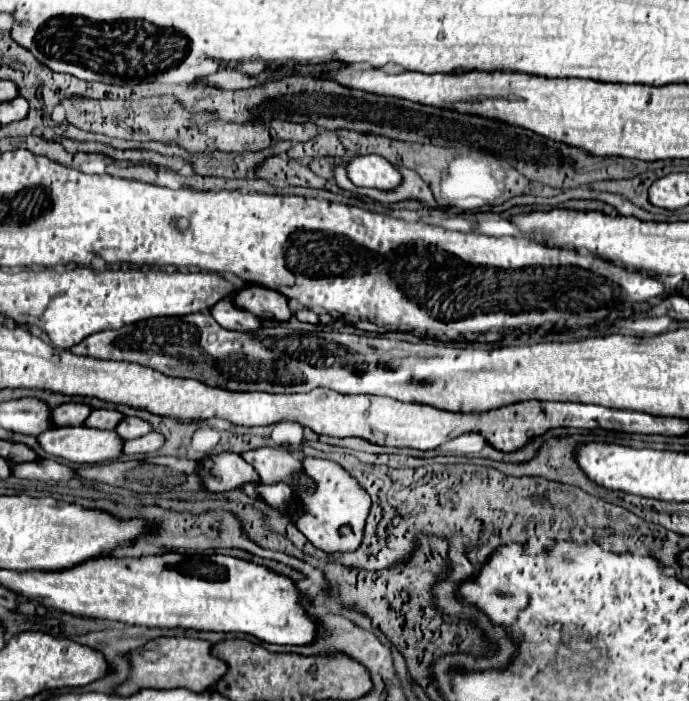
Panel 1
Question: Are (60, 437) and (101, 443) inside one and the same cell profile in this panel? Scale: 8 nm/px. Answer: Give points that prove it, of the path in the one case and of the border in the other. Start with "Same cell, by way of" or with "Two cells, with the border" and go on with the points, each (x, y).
Same cell, by way of (80, 433)

